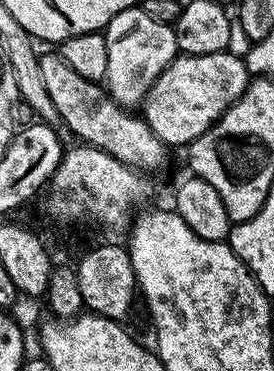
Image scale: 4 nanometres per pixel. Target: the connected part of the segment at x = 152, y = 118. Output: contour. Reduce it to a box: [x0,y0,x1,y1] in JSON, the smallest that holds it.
[141,49,249,148]

